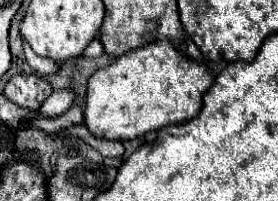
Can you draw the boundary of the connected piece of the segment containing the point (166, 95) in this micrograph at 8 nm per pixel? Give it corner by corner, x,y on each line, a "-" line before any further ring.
155,41
145,45
143,49
129,51
127,55
117,57
111,65
95,71
87,83
87,97
85,97
85,127
97,137
107,141
127,141
137,139
149,131
163,129
167,125
181,125
187,119
191,121
203,105
203,95
211,89
213,75
205,65
197,65
189,61
169,43
169,41

